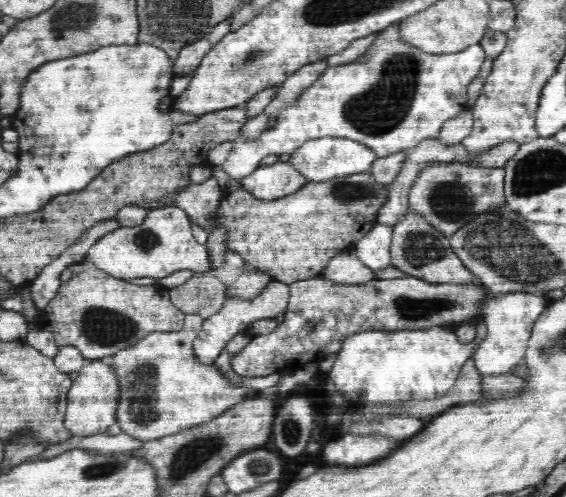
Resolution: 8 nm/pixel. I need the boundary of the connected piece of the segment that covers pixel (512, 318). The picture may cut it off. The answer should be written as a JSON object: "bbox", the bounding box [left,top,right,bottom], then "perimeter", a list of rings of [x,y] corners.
{"bbox":[473,292,548,378],"perimeter":[[[504,292],[498,295],[487,293],[479,307],[479,315],[486,322],[488,332],[473,354],[474,364],[481,378],[488,377],[488,375],[514,375],[512,371],[516,369],[516,366],[520,366],[526,361],[528,340],[530,339],[534,322],[548,304],[545,297],[530,294],[530,292]]]}

